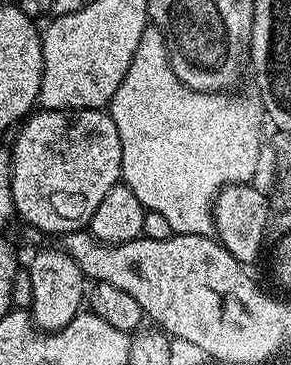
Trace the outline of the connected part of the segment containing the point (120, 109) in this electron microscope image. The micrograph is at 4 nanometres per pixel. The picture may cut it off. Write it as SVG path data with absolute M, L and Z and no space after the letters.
M149 25L141 33L141 41L137 41L137 49L133 52L133 61L129 61L129 69L125 72L125 77L121 80L121 85L117 85L117 93L113 93L109 104L109 114L113 125L117 125L117 137L121 137L121 169L123 170L121 179L129 189L133 189L133 194L137 196L137 201L153 213L161 213L165 221L169 221L172 232L176 235L215 235L215 198L218 197L223 188L234 183L251 183L254 177L254 169L261 158L265 141L258 138L259 119L257 118L256 105L250 102L240 102L239 93L228 93L225 91L194 91L189 89L173 73L171 62L167 56L167 40L164 39L162 31L154 25Z

